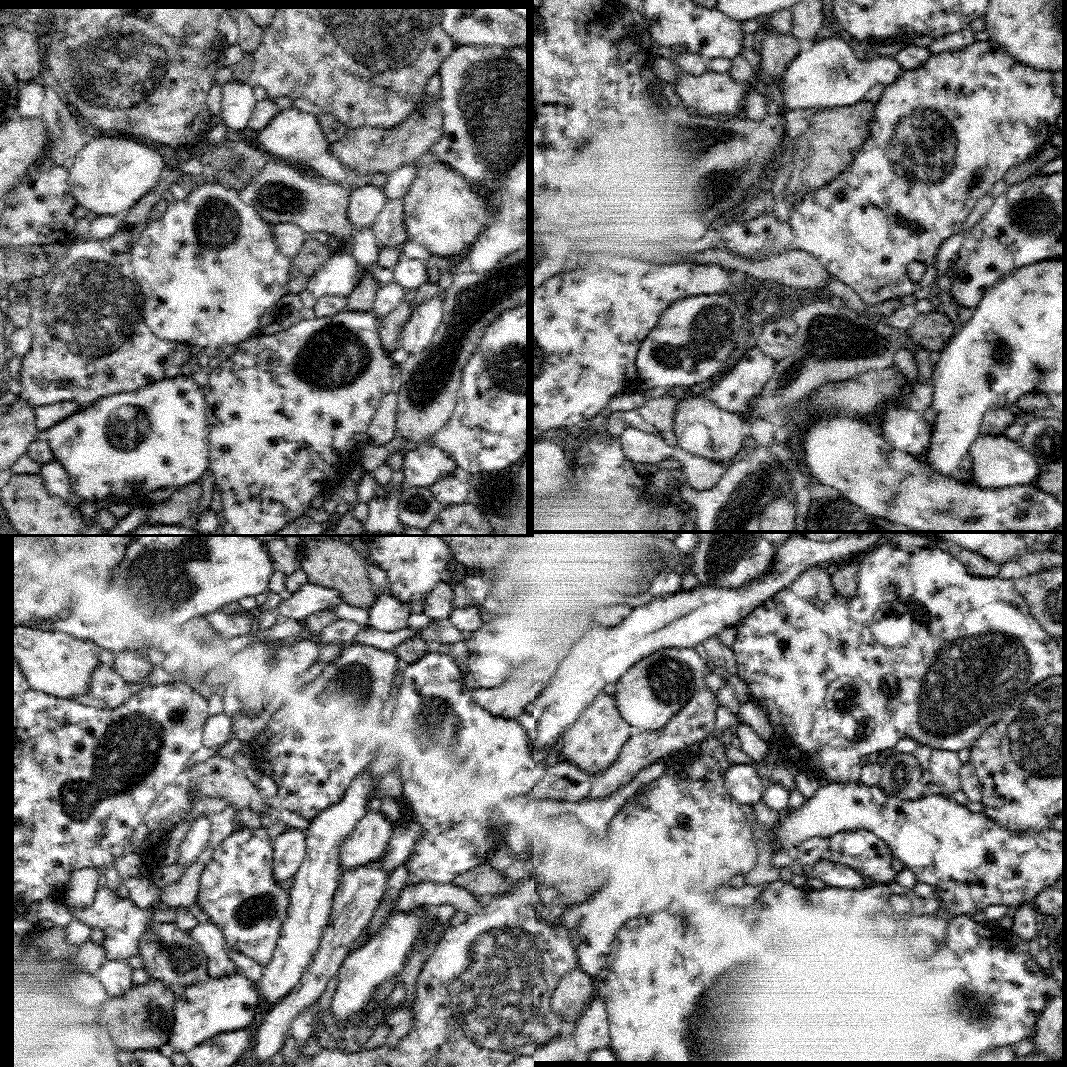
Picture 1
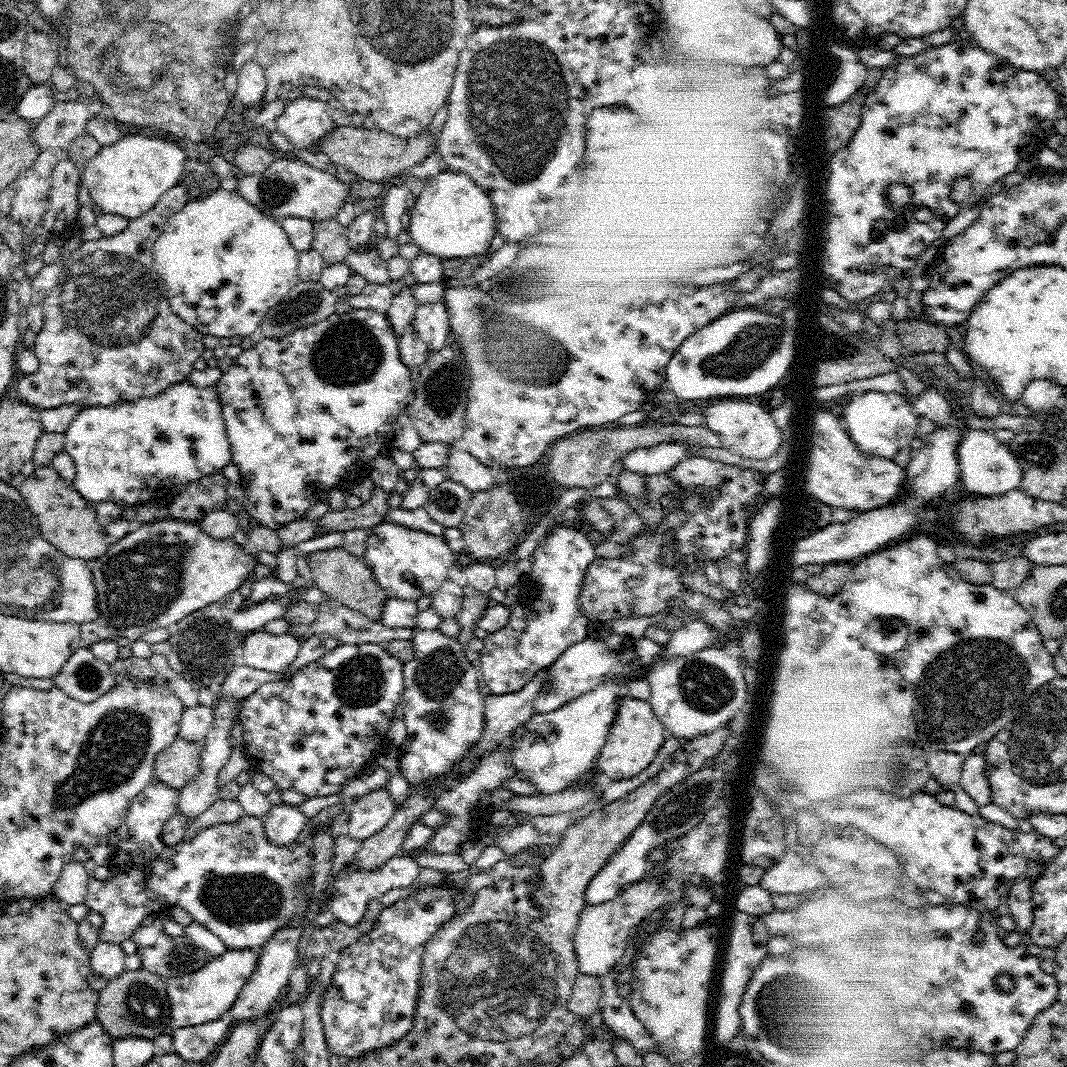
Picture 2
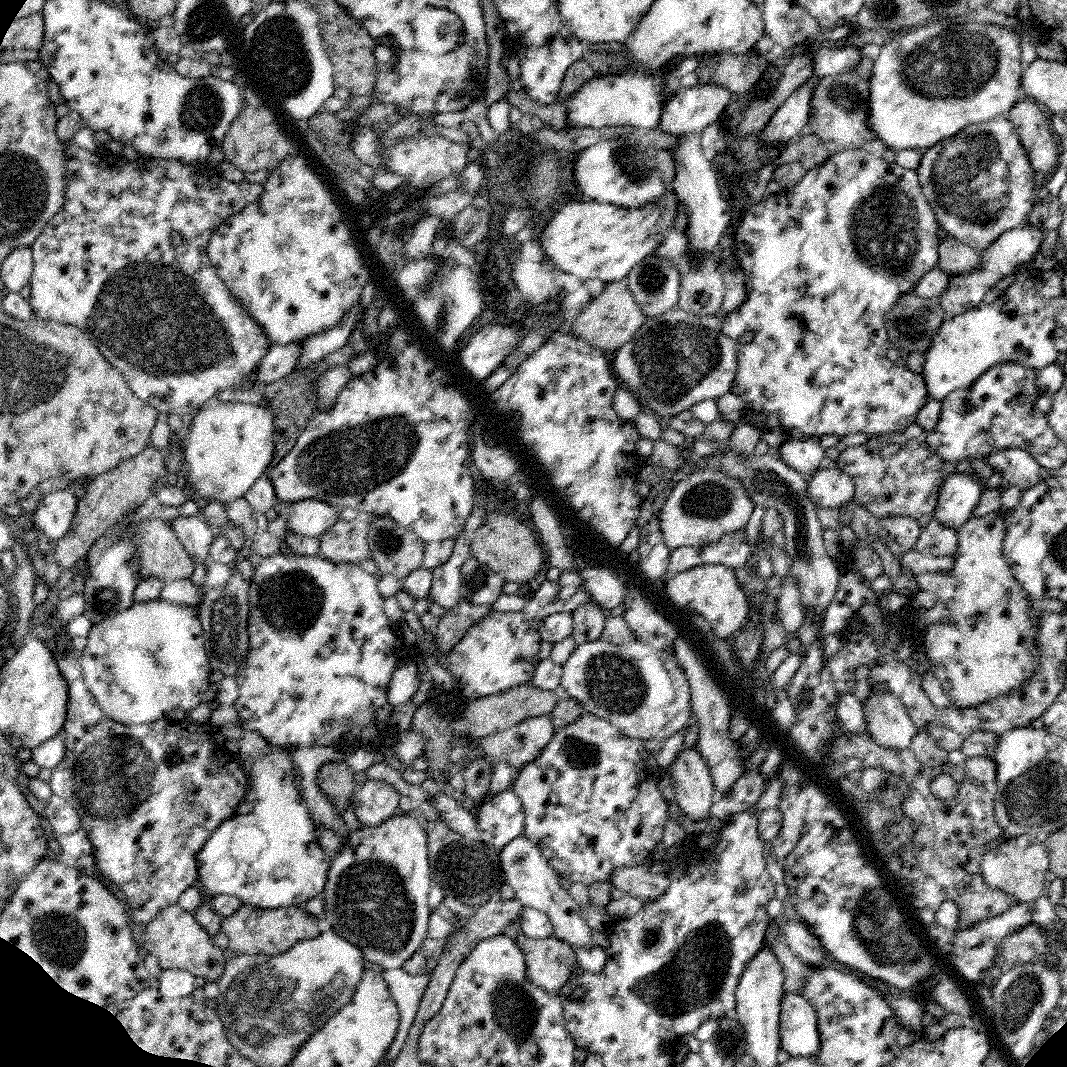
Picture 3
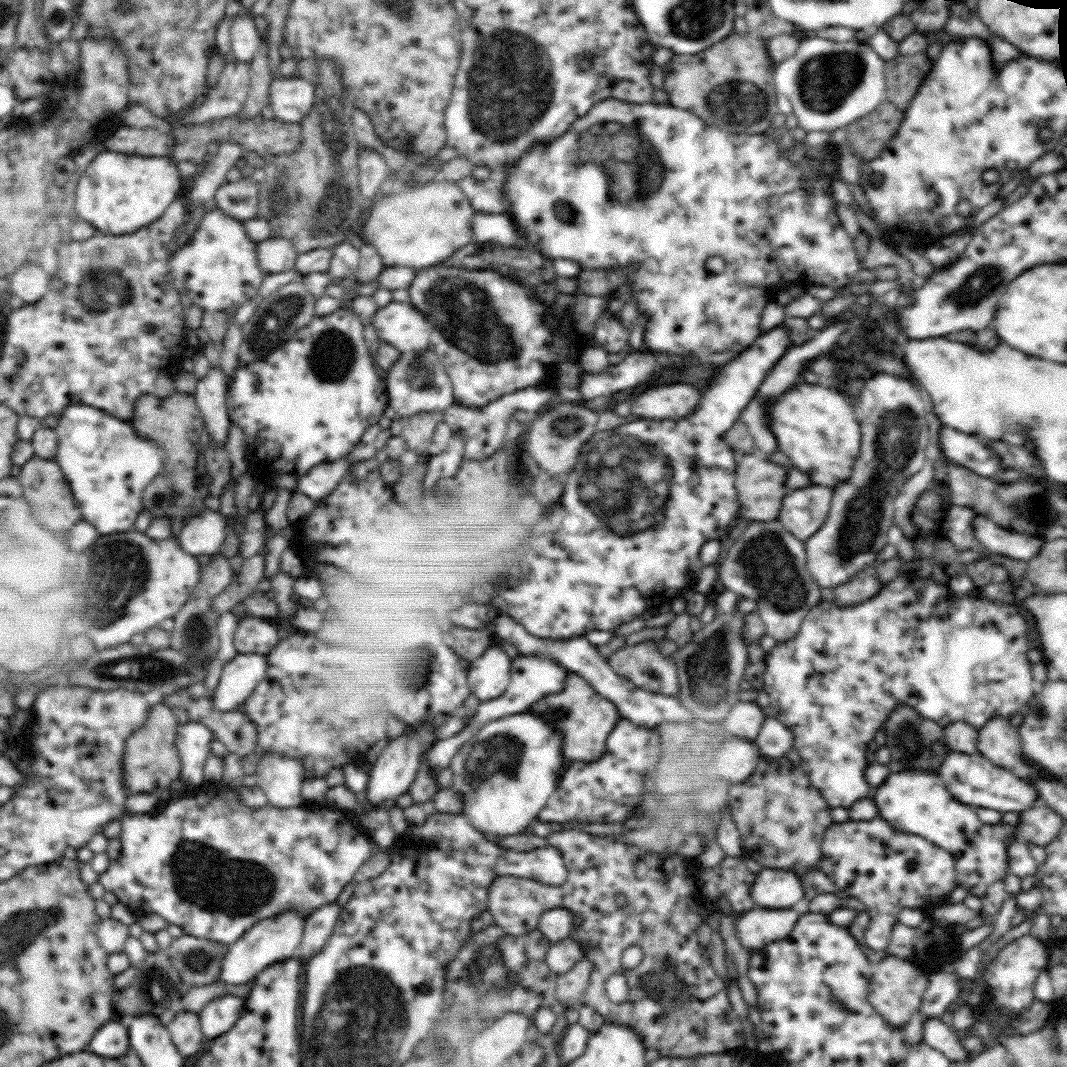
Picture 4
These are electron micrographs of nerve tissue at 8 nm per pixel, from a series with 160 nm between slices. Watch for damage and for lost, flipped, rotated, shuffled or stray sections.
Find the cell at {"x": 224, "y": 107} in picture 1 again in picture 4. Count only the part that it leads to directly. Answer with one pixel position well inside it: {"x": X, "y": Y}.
{"x": 245, "y": 37}

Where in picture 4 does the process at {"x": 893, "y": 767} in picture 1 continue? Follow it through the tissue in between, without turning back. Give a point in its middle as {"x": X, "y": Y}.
{"x": 919, "y": 743}

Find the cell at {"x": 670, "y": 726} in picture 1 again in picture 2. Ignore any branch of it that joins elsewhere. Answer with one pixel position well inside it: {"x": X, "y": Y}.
{"x": 497, "y": 979}

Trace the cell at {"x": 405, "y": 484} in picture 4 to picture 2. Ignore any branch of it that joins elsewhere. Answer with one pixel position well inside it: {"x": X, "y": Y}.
{"x": 375, "y": 511}

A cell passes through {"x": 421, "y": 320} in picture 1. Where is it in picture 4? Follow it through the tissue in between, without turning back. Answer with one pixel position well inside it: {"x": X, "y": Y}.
{"x": 398, "y": 325}

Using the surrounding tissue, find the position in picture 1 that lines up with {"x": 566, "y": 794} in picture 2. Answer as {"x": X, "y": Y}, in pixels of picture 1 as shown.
{"x": 535, "y": 782}

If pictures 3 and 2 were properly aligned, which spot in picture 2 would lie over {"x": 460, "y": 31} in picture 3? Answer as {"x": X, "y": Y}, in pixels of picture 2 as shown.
{"x": 910, "y": 215}

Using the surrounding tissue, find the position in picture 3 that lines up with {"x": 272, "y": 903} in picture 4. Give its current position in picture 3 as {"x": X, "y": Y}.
{"x": 726, "y": 940}

